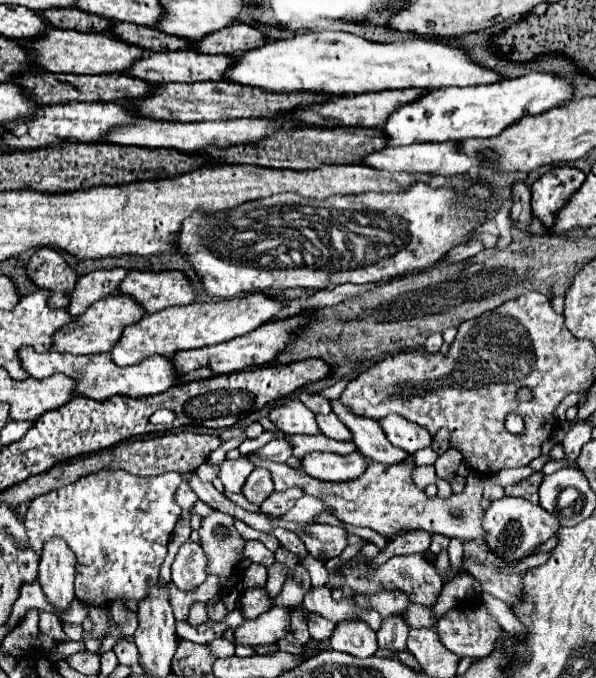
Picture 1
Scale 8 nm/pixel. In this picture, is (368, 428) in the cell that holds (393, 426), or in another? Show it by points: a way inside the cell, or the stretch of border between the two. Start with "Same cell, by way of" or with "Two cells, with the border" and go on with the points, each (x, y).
Two cells, with the border (379, 422), (385, 435), (387, 435), (387, 439), (393, 445), (400, 447), (403, 451), (408, 451), (410, 454)

